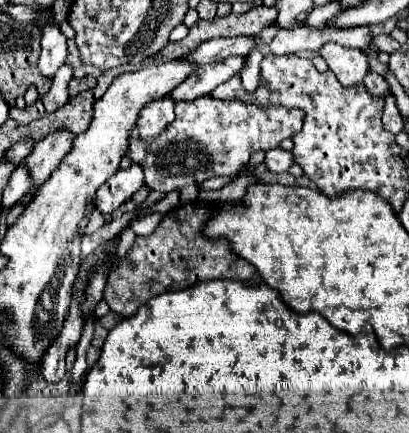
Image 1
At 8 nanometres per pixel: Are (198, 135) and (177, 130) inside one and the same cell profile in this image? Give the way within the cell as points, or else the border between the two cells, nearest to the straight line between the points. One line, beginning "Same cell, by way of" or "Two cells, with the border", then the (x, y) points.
Same cell, by way of (182, 125)

